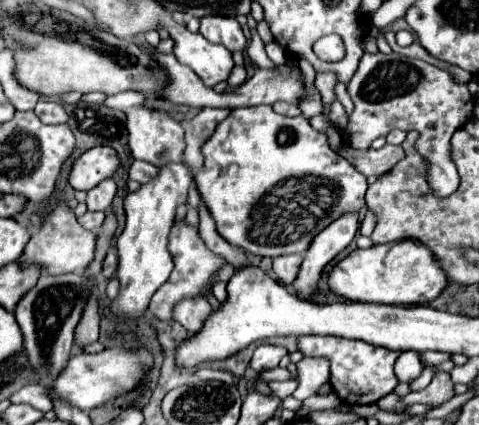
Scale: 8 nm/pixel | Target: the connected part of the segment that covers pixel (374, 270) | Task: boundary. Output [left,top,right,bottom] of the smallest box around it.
[328,240,448,306]

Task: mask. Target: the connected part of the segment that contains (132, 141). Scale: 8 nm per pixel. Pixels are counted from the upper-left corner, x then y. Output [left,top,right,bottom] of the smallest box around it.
[104,90,184,166]

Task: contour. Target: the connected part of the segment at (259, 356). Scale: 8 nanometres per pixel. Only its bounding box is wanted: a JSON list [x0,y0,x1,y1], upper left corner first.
[250,344,286,372]

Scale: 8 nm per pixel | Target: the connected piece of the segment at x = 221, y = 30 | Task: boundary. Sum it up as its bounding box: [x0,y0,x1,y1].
[200,16,246,52]

